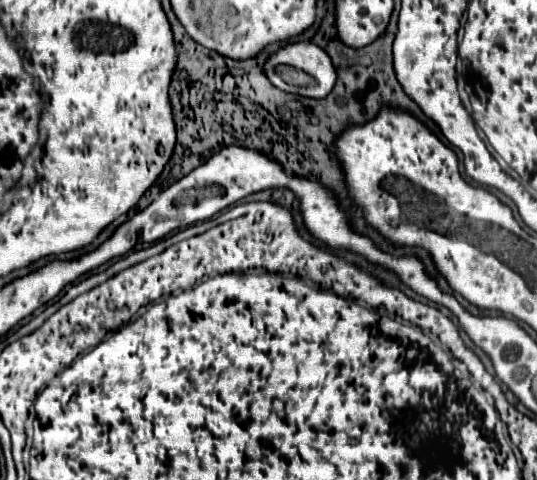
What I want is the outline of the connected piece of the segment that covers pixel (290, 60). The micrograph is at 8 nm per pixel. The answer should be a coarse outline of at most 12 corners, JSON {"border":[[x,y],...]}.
{"border":[[314,42],[278,50],[264,72],[276,88],[326,98],[338,80]]}

